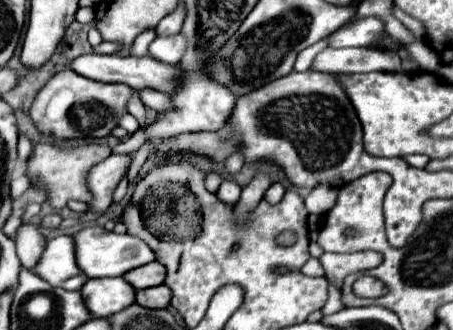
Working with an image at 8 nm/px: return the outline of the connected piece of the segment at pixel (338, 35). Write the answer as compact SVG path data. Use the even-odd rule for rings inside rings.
M365 17L337 29L327 37L327 41L329 41L329 47L333 48L373 47L377 45L383 31L385 27L377 17Z

